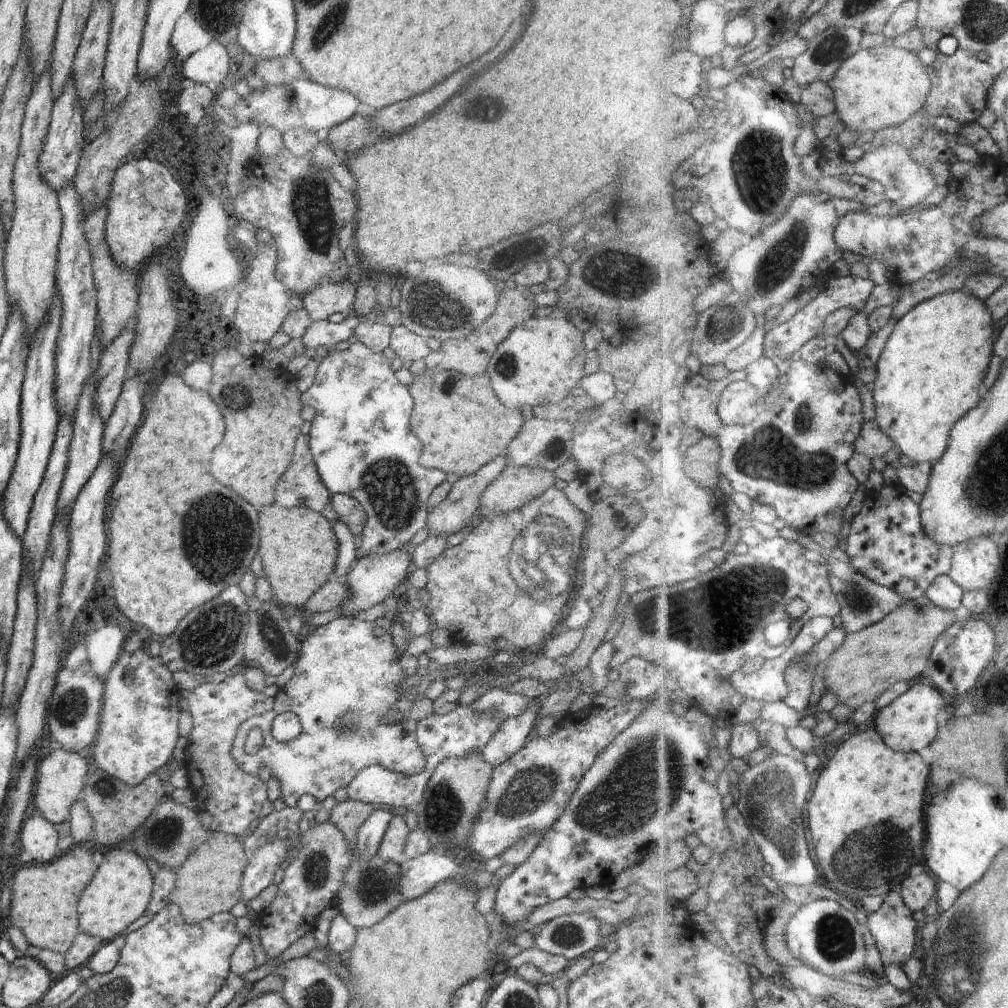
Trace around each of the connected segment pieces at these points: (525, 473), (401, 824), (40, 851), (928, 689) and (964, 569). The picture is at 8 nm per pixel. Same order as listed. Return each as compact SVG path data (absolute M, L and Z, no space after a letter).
M509 465L482 493L478 513L492 517L518 510L552 487L555 479L553 471Z
M394 815L379 844L377 854L388 862L401 865L407 861L404 847L409 835L408 826L402 815Z
M42 815L30 817L23 822L19 839L23 850L30 852L36 863L51 862L60 855L56 827Z
M917 683L883 708L877 716L876 729L883 735L884 742L888 742L888 746L892 746L894 750L922 752L939 737L939 727L946 716L944 708L946 708L946 698L940 689L936 690L934 686Z
M976 537L955 547L952 578L966 591L990 590L1002 578L1002 554L990 538Z

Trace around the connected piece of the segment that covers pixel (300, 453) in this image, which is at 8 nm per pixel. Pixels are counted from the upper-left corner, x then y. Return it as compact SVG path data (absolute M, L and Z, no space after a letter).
M309 435L296 439L292 462L275 488L275 504L321 512L330 503L331 492L322 482L309 449Z

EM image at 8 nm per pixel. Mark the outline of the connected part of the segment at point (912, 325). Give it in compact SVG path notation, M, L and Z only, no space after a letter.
M962 288L924 301L897 322L880 359L877 381L871 389L875 404L878 404L880 428L892 436L899 450L912 460L933 464L942 460L951 445L950 432L956 422L980 404L980 386L992 364L997 340L995 321L986 302Z

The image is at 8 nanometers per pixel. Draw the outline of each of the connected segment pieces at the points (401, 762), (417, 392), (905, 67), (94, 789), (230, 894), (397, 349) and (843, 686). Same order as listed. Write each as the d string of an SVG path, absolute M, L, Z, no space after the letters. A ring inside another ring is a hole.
M336 617L328 624L316 627L310 634L301 639L299 657L294 664L294 675L289 682L280 687L272 710L261 715L250 717L239 724L235 736L232 756L236 764L246 774L258 777L258 772L267 767L271 778L279 780L281 797L287 807L296 807L300 796L308 794L322 802L333 796L336 790L347 788L352 779L370 765L380 765L389 771L405 775L415 775L425 769L425 756L416 740L417 722L408 717L413 699L402 694L400 686L405 686L406 674L399 663L400 650L392 641L391 625L382 617L373 621L364 621L356 617ZM390 710L403 712L404 718L397 723L388 723L384 716ZM282 713L295 714L301 722L301 733L285 743L278 742L271 734L271 723ZM260 728L263 734L263 746L256 754L249 755L244 751L244 743L249 729Z
M427 369L424 374L414 376L414 384L408 385L414 398L409 419L412 432L423 444L419 463L424 468L465 477L506 453L524 420L521 409L506 406L490 386L487 372L467 377L456 371L433 373Z
M878 46L872 50L860 50L844 62L830 82L835 90L837 112L848 126L860 130L866 128L879 132L903 125L928 106L933 80L927 68L918 58L918 53L908 49Z
M90 761L89 768L84 777L82 802L93 818L93 830L96 834L94 843L115 847L122 840L130 839L138 830L138 827L142 826L144 821L152 814L154 807L160 802L160 798L165 795L162 781L158 775L152 773L140 784L130 786L109 775L92 761Z
M212 830L209 839L192 851L175 870L176 882L170 900L179 906L188 924L199 923L215 914L227 913L241 901L241 882L246 865L242 839Z
M404 325L392 329L389 347L402 362L425 359L431 351L424 337L408 330Z
M927 594L922 598L908 600L908 604L902 605L882 622L871 626L868 630L847 634L846 644L828 660L824 672L827 692L836 693L842 702L850 704L855 709L860 708L864 702L876 702L880 694L884 694L896 682L901 680L912 682L920 678L930 662L930 656L932 656L938 638L957 622L956 612L940 608Z

